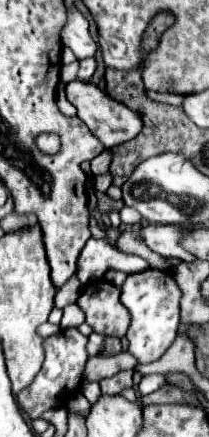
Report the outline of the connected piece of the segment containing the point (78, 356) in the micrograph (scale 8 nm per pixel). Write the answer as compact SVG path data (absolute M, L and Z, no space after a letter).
M78 328L60 330L58 334L54 334L54 336L44 340L46 358L44 358L44 364L42 364L42 370L36 374L34 382L16 396L18 404L22 406L22 410L32 420L40 418L46 410L64 406L80 390L82 380L84 380L84 368L86 368L86 362L88 362L86 344L88 344L88 338L82 336L78 332Z

